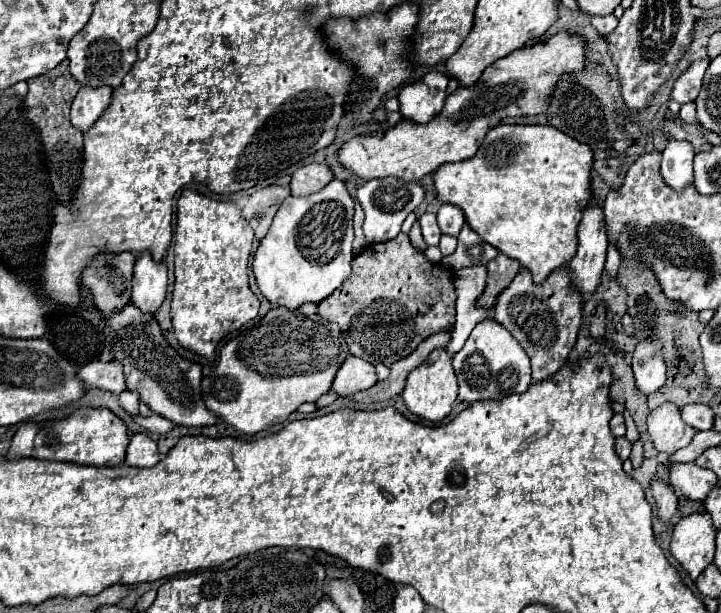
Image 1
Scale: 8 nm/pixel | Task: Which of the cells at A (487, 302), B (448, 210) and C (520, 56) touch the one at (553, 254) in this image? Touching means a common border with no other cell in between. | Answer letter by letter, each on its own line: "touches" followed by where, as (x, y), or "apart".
A: touches (512, 259)
B: touches (458, 207)
C: touches (474, 154)

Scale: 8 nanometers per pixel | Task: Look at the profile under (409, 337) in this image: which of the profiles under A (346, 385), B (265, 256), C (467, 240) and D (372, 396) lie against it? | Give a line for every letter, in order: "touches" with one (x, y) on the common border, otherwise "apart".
A: touches (363, 359)
B: touches (341, 283)
C: touches (446, 267)
D: touches (419, 345)

